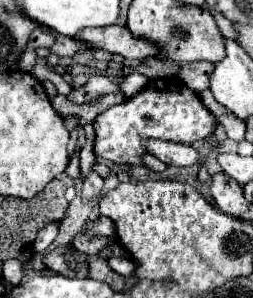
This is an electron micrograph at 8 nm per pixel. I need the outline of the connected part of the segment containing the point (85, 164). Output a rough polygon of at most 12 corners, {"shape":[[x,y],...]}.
{"shape":[[85,140],[80,151],[83,176],[95,164],[94,142]]}

